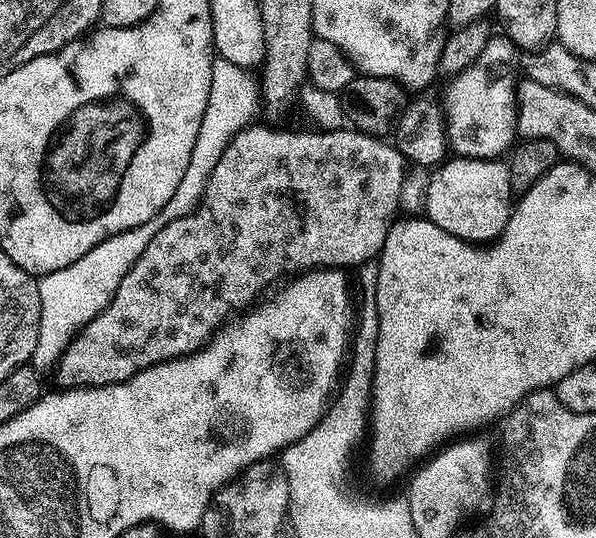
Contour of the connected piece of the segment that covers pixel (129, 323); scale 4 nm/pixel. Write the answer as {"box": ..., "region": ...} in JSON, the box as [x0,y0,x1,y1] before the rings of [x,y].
{"box":[55,123,407,389],"region":[[[258,123],[250,124],[240,129],[227,143],[223,155],[215,163],[215,171],[211,171],[211,179],[207,179],[207,187],[203,191],[201,201],[197,207],[187,215],[167,223],[167,227],[160,229],[155,239],[143,247],[143,255],[135,259],[131,271],[123,275],[123,283],[115,291],[111,303],[91,323],[83,326],[80,333],[74,337],[73,342],[66,347],[64,355],[58,361],[55,370],[58,386],[61,389],[75,389],[91,385],[113,385],[117,381],[125,381],[143,371],[149,365],[158,365],[164,361],[174,361],[176,357],[185,357],[189,353],[196,353],[221,328],[229,316],[229,309],[244,310],[258,300],[257,292],[265,289],[272,283],[273,277],[280,273],[301,275],[318,267],[360,267],[367,261],[374,260],[380,254],[383,243],[387,239],[387,231],[396,220],[399,206],[398,193],[402,190],[403,179],[407,172],[402,155],[387,142],[381,141],[380,136],[359,133],[349,127],[342,127],[329,132],[312,131],[313,133],[276,133]]]}

